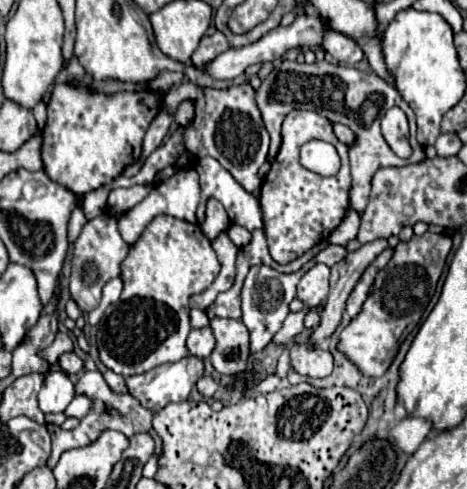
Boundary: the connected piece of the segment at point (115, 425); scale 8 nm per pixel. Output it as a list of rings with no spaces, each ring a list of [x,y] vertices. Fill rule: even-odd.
[[[98,370],[94,372],[84,372],[82,378],[76,382],[76,394],[86,394],[86,396],[92,396],[94,400],[94,406],[90,410],[88,416],[84,416],[80,420],[80,426],[74,428],[74,430],[62,430],[58,426],[52,426],[52,424],[46,424],[48,432],[50,432],[50,438],[52,438],[52,454],[46,462],[48,468],[54,468],[56,462],[60,460],[60,456],[66,452],[66,450],[72,450],[72,448],[80,448],[80,446],[86,446],[90,444],[92,440],[96,440],[104,430],[120,430],[124,432],[126,436],[134,436],[138,432],[148,432],[152,428],[152,416],[154,412],[148,412],[148,408],[144,408],[134,396],[130,394],[116,394],[108,388],[108,384],[104,382],[102,374]]]

